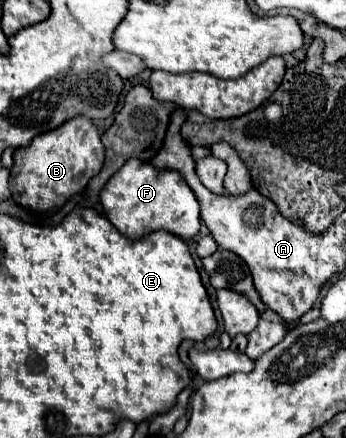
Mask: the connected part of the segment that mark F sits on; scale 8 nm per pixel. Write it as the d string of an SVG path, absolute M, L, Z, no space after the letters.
M128 159L100 191L100 205L106 219L130 239L142 239L154 231L168 231L190 239L200 229L200 205L180 173L156 169L146 161Z

